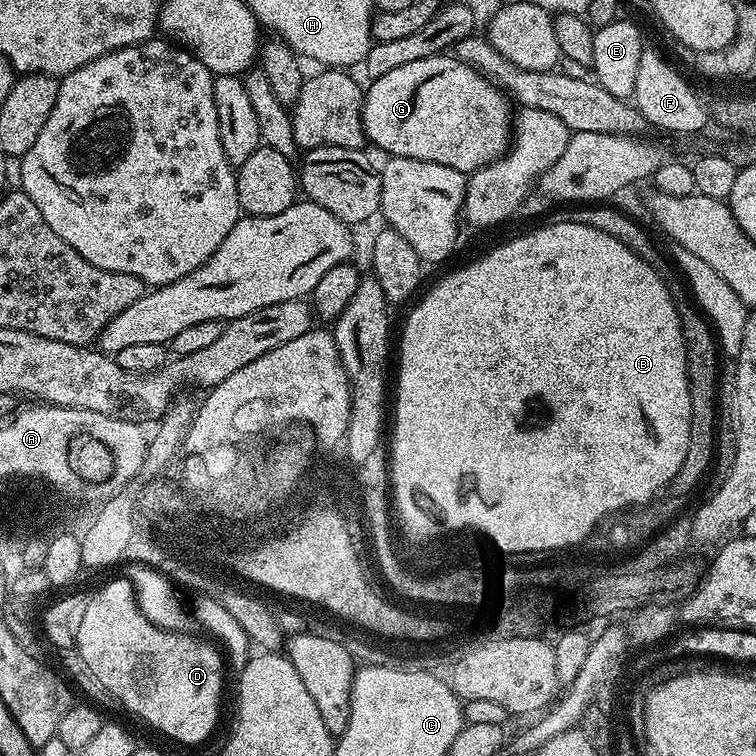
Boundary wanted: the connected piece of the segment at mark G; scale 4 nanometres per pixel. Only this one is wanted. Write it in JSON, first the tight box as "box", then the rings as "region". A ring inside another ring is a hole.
{"box":[362,54,514,174],"region":[[[452,54],[398,66],[398,70],[390,70],[390,74],[382,74],[382,78],[371,81],[364,94],[362,122],[367,143],[388,152],[384,154],[389,157],[438,162],[440,166],[450,166],[465,174],[499,160],[508,151],[514,136],[514,108],[504,89]]]}

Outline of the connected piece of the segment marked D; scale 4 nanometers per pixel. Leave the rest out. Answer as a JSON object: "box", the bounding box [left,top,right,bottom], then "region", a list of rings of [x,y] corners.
{"box":[74,578,226,744],"region":[[[120,578],[110,581],[100,593],[97,591],[93,595],[74,648],[76,652],[80,651],[80,660],[92,671],[93,678],[126,711],[133,712],[138,719],[145,720],[150,727],[180,744],[200,744],[216,728],[220,695],[224,692],[226,660],[221,649],[212,644],[184,632],[171,632],[168,626],[152,622],[140,608],[133,584],[127,578]]]}

